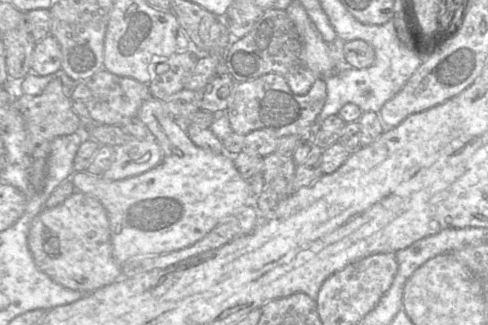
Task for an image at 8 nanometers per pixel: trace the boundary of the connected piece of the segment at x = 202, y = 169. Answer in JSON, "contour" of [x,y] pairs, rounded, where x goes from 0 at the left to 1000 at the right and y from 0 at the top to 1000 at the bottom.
{"contour":[[[309,298],[297,308],[281,360],[301,388],[307,418],[332,462],[332,492],[320,514],[281,542],[252,554],[219,554],[209,538],[176,526],[152,529],[143,557],[156,588],[197,606],[219,649],[234,794],[246,812],[285,785],[328,785],[387,760],[418,732],[453,677],[492,637],[512,628],[510,557],[488,529],[480,480],[463,468],[436,471],[395,440],[377,378],[346,345],[340,311]]]}

